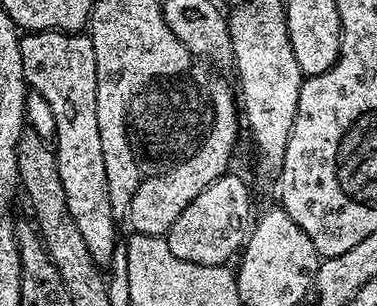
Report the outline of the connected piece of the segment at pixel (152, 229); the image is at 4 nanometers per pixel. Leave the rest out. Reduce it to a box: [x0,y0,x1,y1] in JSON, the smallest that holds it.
[127,84,239,236]

